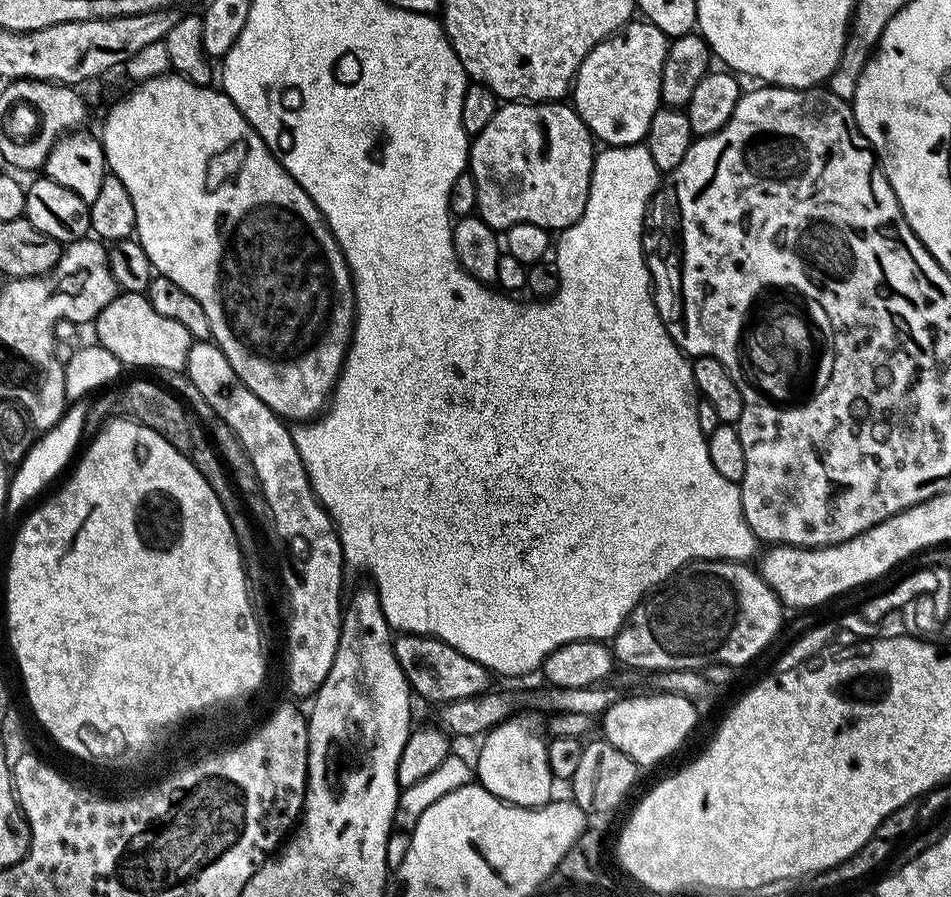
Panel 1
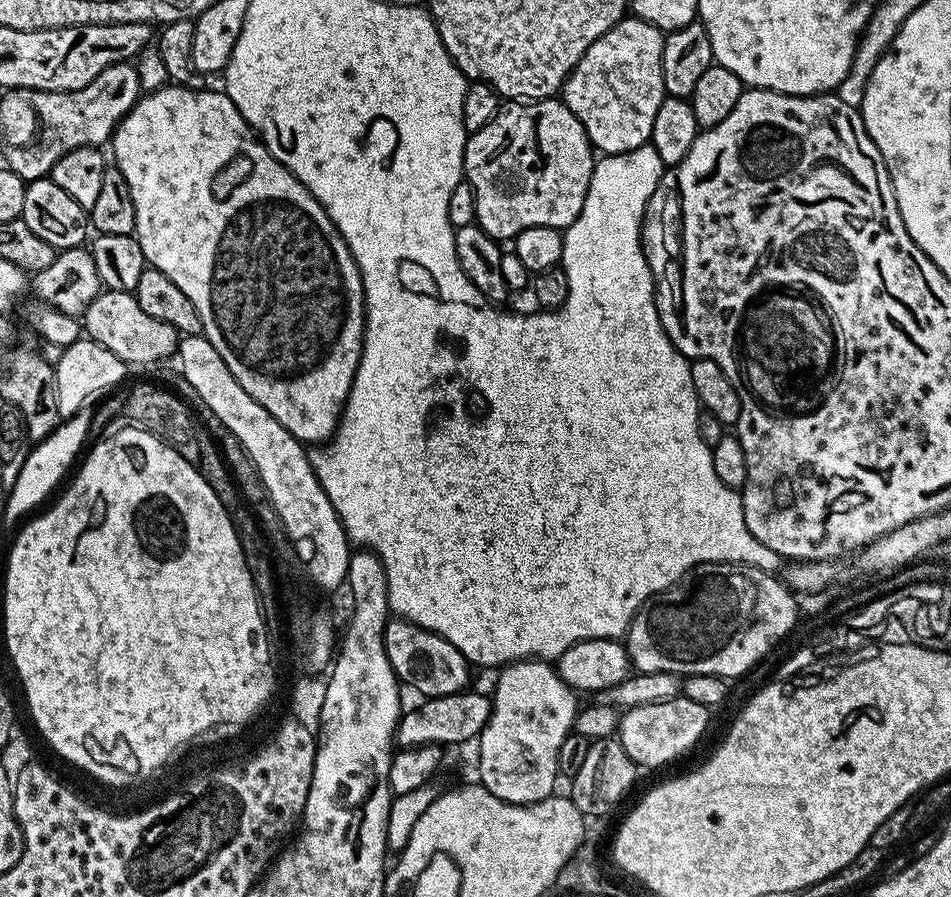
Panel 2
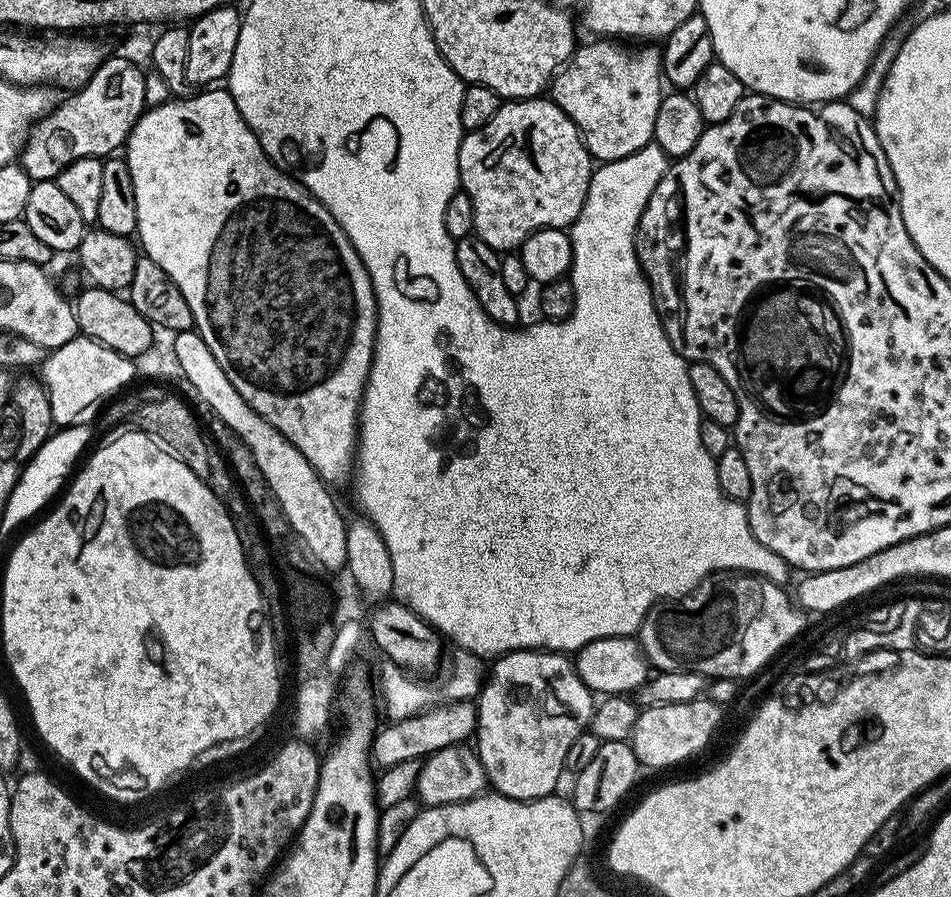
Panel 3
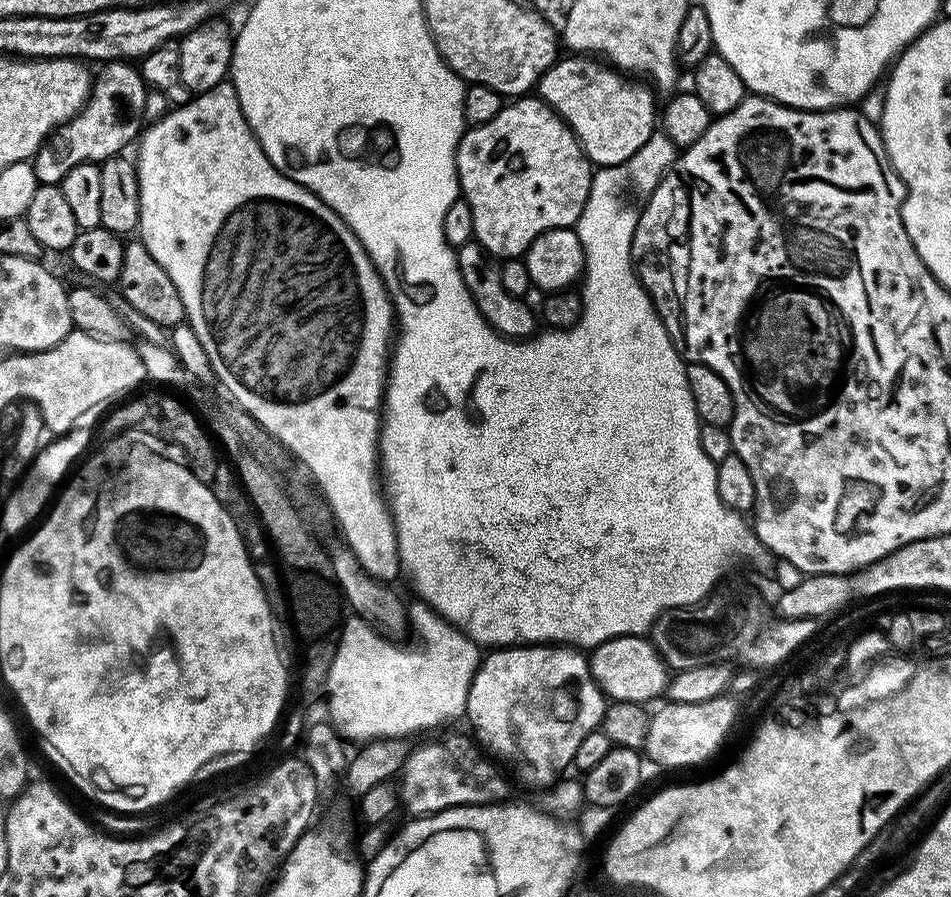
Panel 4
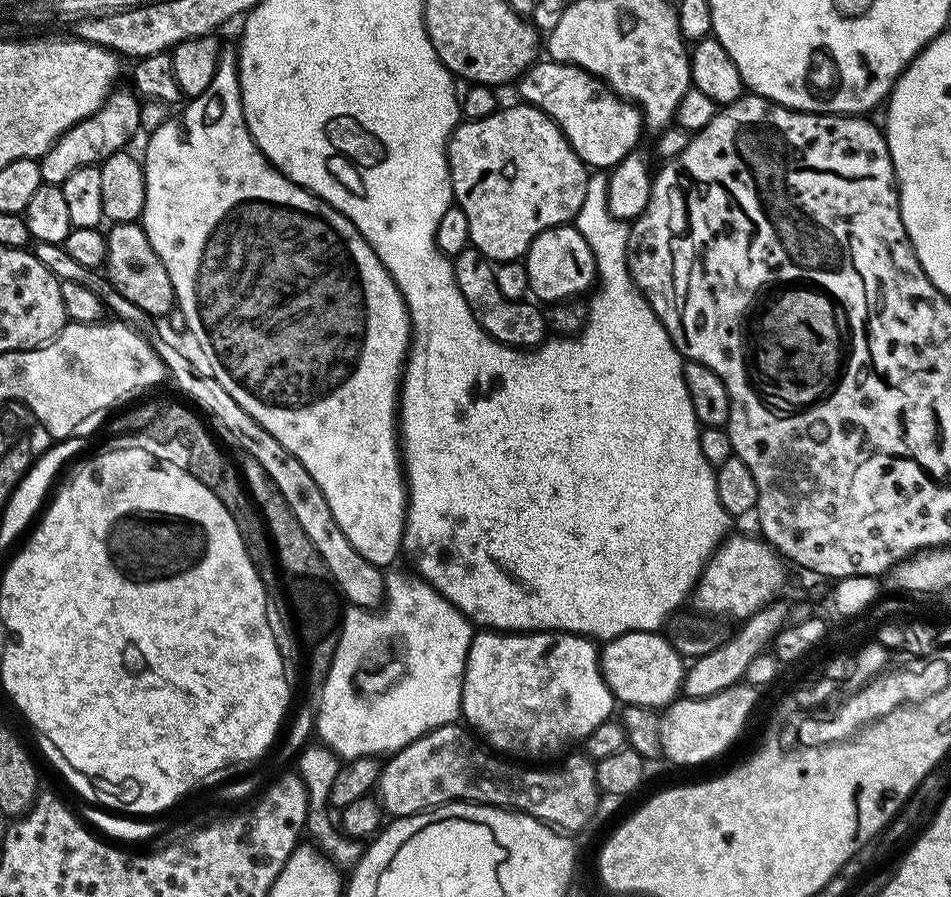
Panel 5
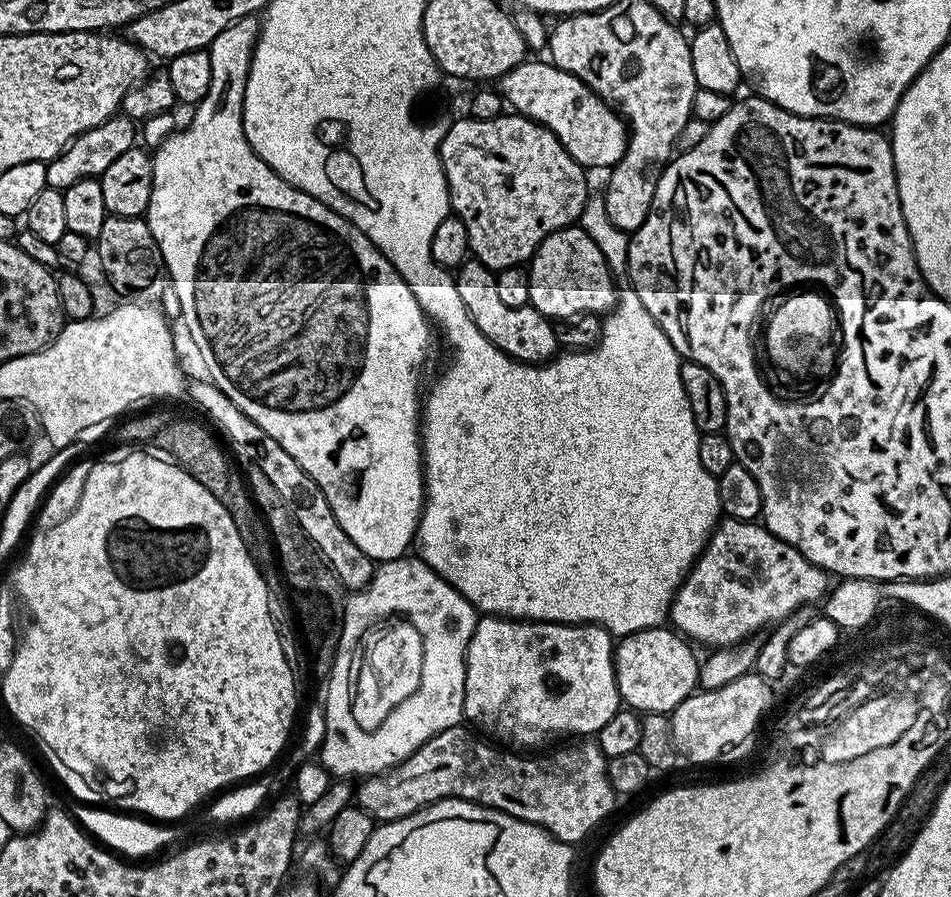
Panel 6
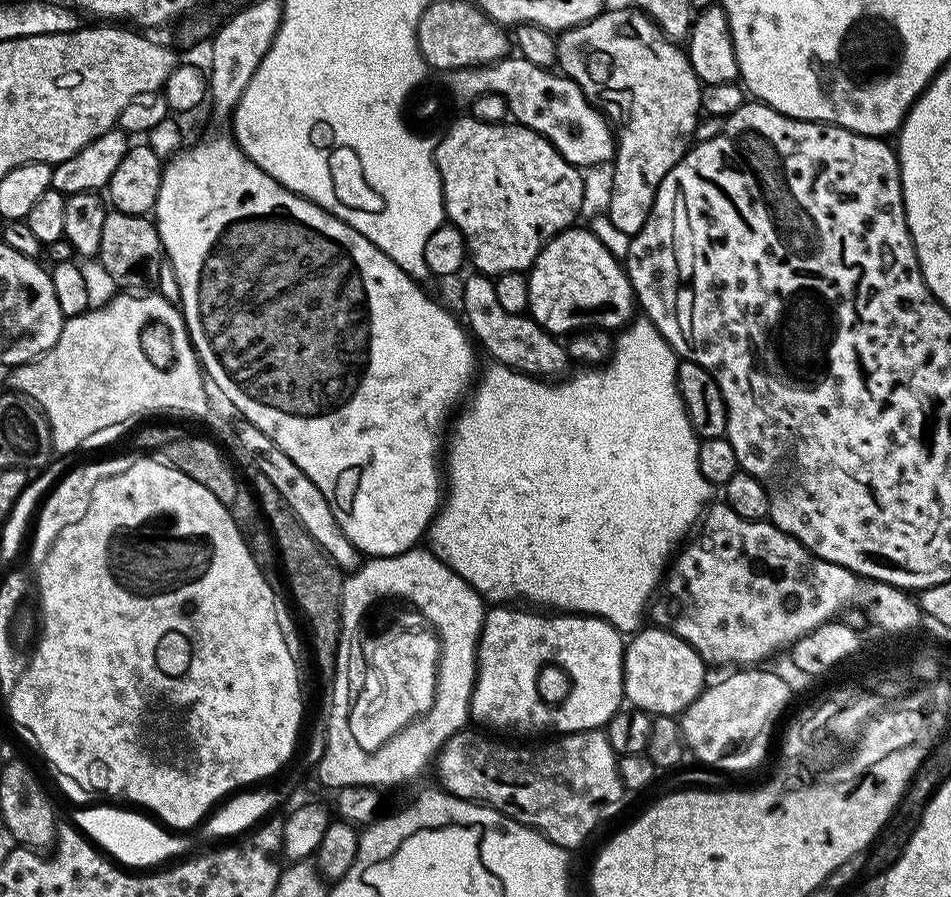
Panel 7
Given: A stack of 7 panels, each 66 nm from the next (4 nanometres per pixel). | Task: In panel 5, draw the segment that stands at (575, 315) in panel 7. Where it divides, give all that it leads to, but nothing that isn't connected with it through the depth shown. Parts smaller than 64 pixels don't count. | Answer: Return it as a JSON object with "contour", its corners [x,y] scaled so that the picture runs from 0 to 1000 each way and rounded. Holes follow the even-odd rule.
{"contour":[[[589,250],[586,254],[570,256],[570,261],[557,270],[550,292],[555,302],[555,320],[558,329],[565,330],[565,336],[596,337],[613,331],[613,326],[617,327],[629,312],[625,283],[616,265],[612,265],[612,261],[601,250]]]}

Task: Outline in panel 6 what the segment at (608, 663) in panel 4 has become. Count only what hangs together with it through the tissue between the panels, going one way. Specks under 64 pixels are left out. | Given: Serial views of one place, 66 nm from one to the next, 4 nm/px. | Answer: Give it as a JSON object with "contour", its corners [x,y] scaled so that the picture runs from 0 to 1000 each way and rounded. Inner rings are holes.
{"contour":[[[702,698],[680,700],[655,710],[646,722],[648,764],[653,781],[674,796],[708,794],[734,767],[736,742],[727,721],[729,719],[718,708]]]}

